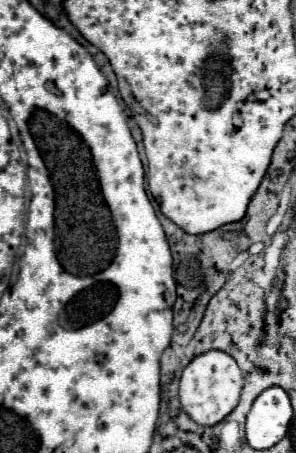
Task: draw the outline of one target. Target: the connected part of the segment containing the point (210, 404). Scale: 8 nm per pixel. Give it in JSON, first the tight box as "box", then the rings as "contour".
{"box":[180,350,244,427],"contour":[[[211,350],[194,357],[180,377],[180,403],[182,409],[204,427],[222,421],[238,405],[244,378],[236,361],[227,353]]]}

